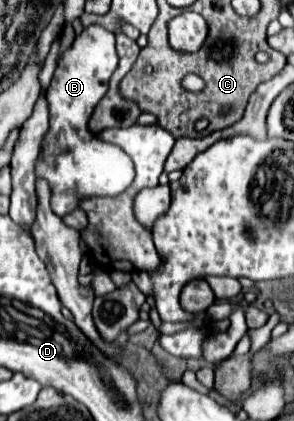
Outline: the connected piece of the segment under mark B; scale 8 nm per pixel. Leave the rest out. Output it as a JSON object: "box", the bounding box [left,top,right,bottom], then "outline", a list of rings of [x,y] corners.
{"box":[37,26,135,216],"outline":[[[87,26],[75,42],[61,54],[59,66],[55,70],[55,76],[47,88],[47,100],[49,100],[49,112],[51,112],[51,122],[49,122],[49,132],[43,138],[43,150],[37,162],[37,176],[45,178],[51,186],[53,192],[53,210],[59,216],[65,216],[73,212],[79,204],[79,198],[85,196],[117,196],[119,192],[127,190],[131,186],[135,168],[131,158],[113,144],[105,144],[95,134],[89,132],[87,122],[97,106],[97,102],[103,98],[103,94],[109,88],[109,78],[113,70],[117,68],[117,52],[115,52],[115,36],[103,28],[103,26]]]}

